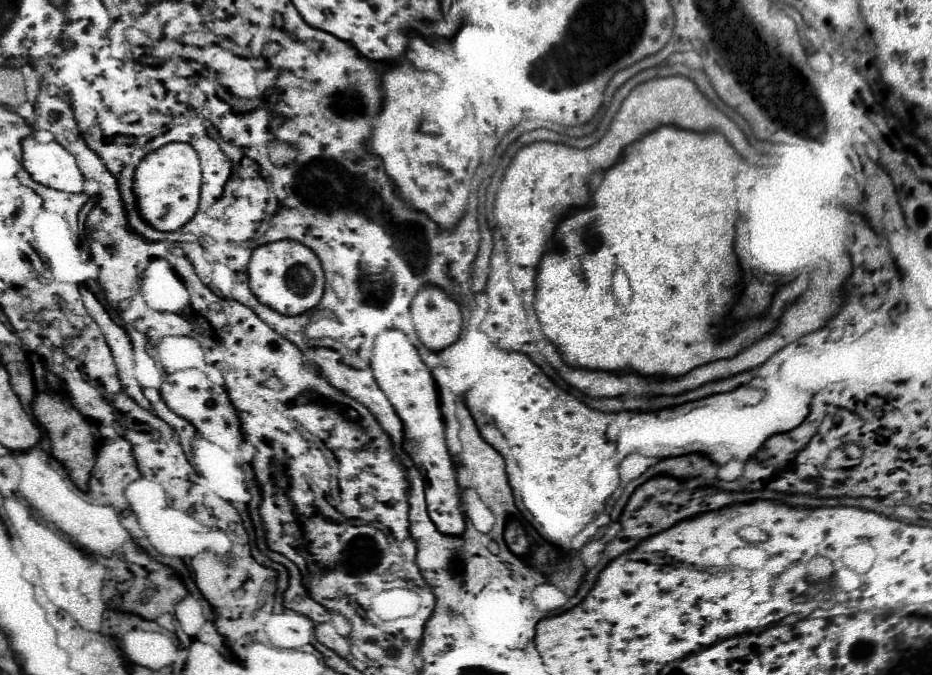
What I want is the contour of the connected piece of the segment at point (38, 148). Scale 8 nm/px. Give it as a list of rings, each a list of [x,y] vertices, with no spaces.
[[[34,137],[22,141],[24,169],[34,181],[68,193],[84,191],[84,177],[76,165],[76,159],[56,141],[38,143]]]

